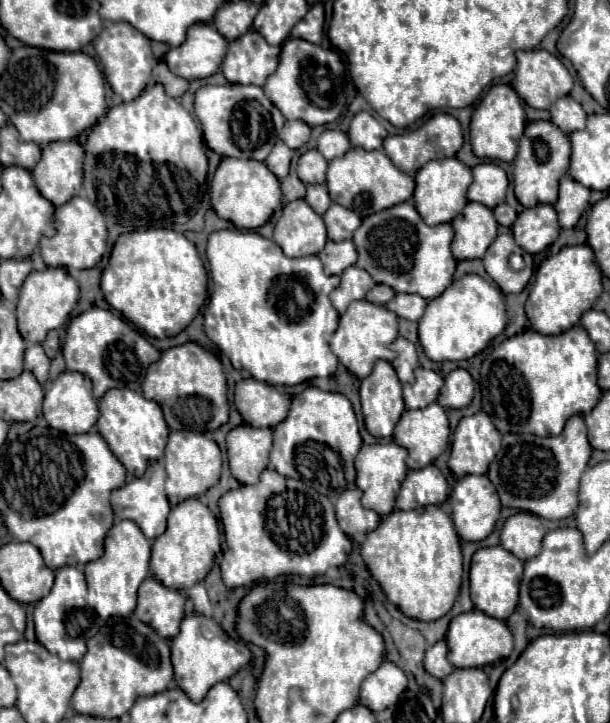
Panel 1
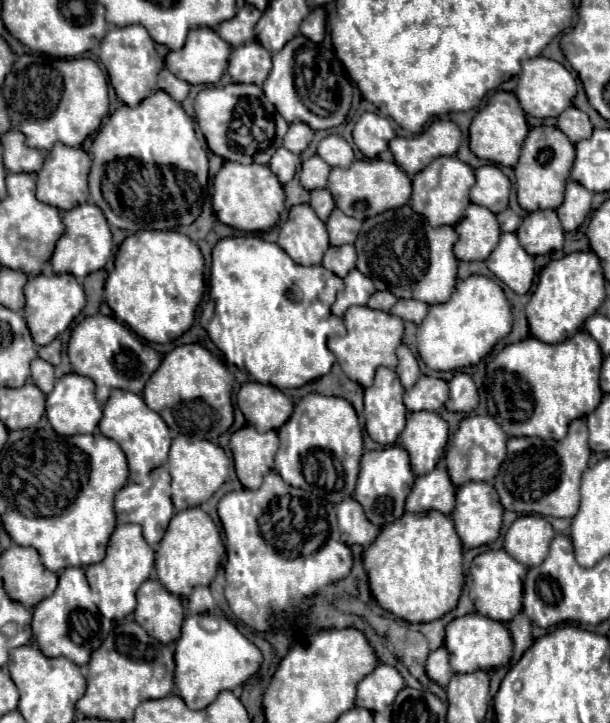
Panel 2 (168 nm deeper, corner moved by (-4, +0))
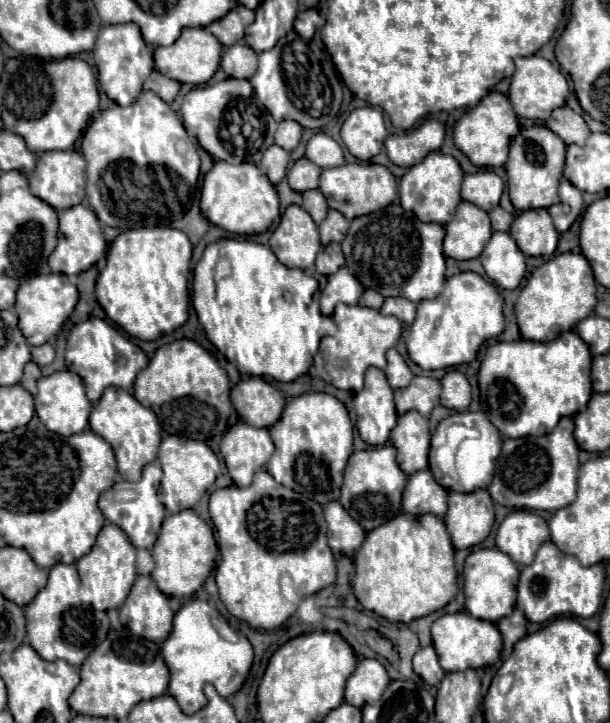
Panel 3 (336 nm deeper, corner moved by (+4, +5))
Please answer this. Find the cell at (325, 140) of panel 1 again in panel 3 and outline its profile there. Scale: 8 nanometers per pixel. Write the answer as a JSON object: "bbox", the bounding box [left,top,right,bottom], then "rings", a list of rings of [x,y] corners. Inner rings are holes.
{"bbox":[306,133,344,167],"rings":[[[316,133],[306,145],[306,157],[318,167],[338,167],[344,163],[342,147],[326,133]]]}

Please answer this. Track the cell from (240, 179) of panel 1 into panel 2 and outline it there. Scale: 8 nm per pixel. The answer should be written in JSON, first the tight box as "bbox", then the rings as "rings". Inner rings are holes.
{"bbox":[212,162,284,232],"rings":[[[224,162],[224,166],[214,178],[212,208],[220,222],[236,230],[266,232],[278,222],[280,214],[284,212],[284,188],[268,166],[254,164],[254,162],[252,164]]]}

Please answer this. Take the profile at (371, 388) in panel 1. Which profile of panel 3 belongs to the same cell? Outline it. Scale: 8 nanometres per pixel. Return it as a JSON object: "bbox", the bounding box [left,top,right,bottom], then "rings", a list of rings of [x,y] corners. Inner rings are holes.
{"bbox":[354,367,398,445],"rings":[[[370,367],[366,371],[364,389],[354,395],[354,409],[358,415],[356,427],[360,437],[368,445],[384,445],[398,415],[394,407],[394,391],[388,387],[382,369]]]}

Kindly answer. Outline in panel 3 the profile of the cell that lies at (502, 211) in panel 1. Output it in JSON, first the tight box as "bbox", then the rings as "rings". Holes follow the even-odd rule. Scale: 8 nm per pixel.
{"bbox":[490,207,514,231],"rings":[[[496,207],[490,211],[490,219],[492,219],[492,229],[494,231],[508,231],[514,215],[510,215],[508,211],[504,211],[502,207]]]}

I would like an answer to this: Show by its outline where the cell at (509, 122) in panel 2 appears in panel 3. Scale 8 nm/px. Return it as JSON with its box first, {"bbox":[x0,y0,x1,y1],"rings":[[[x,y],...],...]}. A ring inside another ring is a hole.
{"bbox":[454,91,520,167],"rings":[[[490,91],[476,107],[466,111],[454,127],[456,147],[478,167],[502,167],[508,159],[508,145],[520,131],[518,117],[504,93]]]}

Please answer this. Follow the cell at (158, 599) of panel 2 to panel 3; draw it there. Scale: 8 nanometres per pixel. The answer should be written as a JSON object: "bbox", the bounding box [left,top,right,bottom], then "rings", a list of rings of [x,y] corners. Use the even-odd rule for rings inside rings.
{"bbox":[120,575,174,643],"rings":[[[138,575],[128,599],[120,607],[120,621],[134,635],[162,643],[172,631],[174,611],[168,597],[156,587],[150,575]]]}

